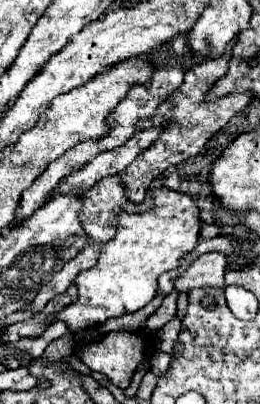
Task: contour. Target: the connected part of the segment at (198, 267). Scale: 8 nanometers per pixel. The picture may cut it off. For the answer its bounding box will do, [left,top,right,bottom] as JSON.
[174,253,226,291]

